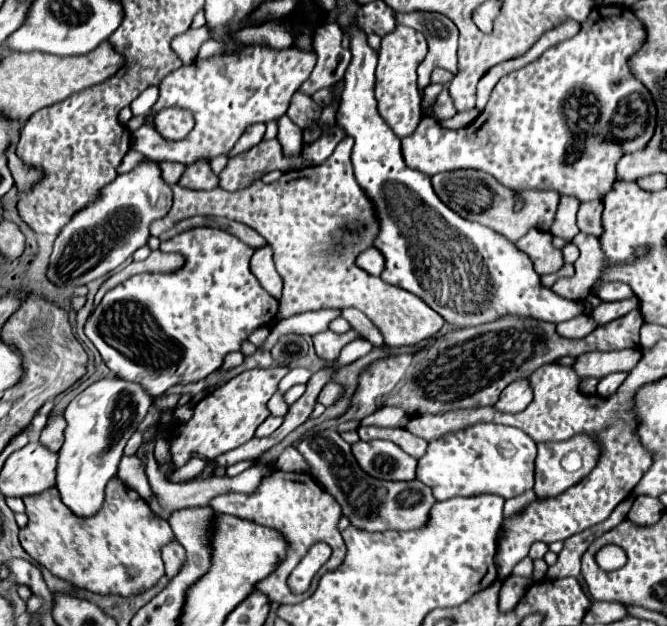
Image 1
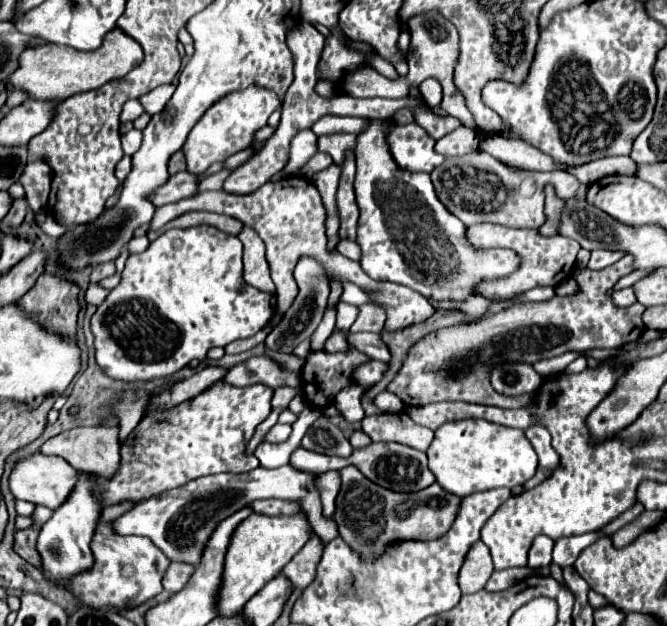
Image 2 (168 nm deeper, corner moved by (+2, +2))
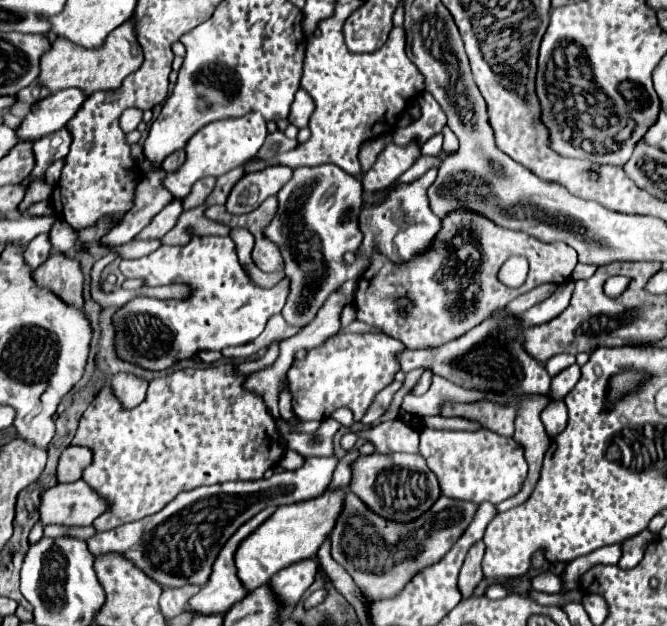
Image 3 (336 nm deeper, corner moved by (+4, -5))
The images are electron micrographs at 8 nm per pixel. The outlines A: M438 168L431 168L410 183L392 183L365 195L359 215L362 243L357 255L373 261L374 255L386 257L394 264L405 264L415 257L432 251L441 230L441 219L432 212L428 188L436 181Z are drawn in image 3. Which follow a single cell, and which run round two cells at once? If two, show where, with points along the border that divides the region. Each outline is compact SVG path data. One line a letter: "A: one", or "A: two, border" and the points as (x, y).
A: one

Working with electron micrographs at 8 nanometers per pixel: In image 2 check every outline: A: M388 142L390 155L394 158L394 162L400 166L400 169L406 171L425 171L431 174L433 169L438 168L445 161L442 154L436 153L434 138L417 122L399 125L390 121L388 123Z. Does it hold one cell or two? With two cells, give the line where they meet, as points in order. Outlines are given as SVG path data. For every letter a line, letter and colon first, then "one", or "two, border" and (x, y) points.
A: one

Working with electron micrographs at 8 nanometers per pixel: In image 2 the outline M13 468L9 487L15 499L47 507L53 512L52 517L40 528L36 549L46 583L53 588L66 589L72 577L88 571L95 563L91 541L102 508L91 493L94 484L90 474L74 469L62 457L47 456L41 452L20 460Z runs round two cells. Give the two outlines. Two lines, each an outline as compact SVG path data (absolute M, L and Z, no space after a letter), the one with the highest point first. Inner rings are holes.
M41 452L20 460L9 476L9 487L16 500L27 501L56 511L66 503L67 497L78 482L79 471L58 456L47 456Z
M79 472L78 482L70 497L67 497L66 503L54 511L52 517L40 528L36 541L36 549L41 559L40 570L46 583L53 588L66 589L66 584L72 577L88 571L95 563L91 541L102 508L91 493L93 486L90 474Z

